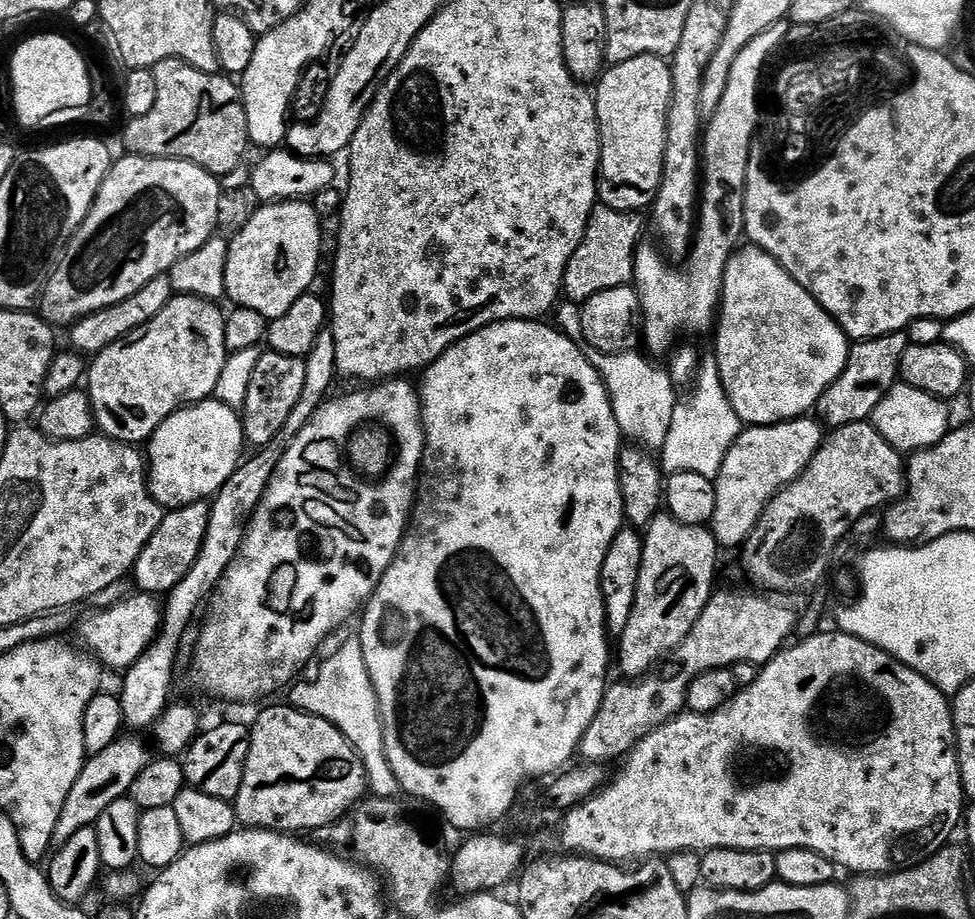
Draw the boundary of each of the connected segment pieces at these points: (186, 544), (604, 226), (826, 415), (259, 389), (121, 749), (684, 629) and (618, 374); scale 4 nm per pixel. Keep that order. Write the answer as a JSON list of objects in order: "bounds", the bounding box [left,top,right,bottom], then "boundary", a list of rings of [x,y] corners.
[{"bounds":[134,499,209,594],"boundary":[[[202,499],[197,504],[169,511],[165,515],[164,521],[158,530],[154,530],[150,542],[146,542],[142,554],[138,554],[136,559],[134,577],[141,593],[167,594],[174,586],[178,586],[178,582],[182,582],[182,578],[186,578],[186,574],[190,574],[206,538],[209,507],[209,501]]]},{"bounds":[564,203,641,302],"boundary":[[[597,203],[592,209],[588,225],[584,231],[578,250],[570,258],[564,271],[565,297],[583,302],[602,290],[625,287],[632,280],[632,267],[635,264],[636,249],[641,241],[640,219],[636,214],[615,212],[605,204]]]},{"bounds":[814,331,909,430],"boundary":[[[907,331],[891,332],[873,340],[855,341],[849,347],[848,361],[842,370],[842,374],[818,398],[814,409],[815,419],[828,430],[835,430],[851,424],[865,423],[871,417],[872,411],[878,406],[878,402],[882,402],[882,398],[886,398],[886,394],[897,384],[900,374],[900,363],[904,357],[904,351],[908,349],[909,343]]]},{"bounds":[242,350,306,446],"boundary":[[[271,350],[261,351],[242,409],[244,438],[249,445],[263,446],[275,438],[278,430],[282,430],[286,418],[290,418],[294,406],[298,406],[302,386],[306,386],[306,366],[301,357],[278,354]]]},{"bounds":[53,738,150,846],"boundary":[[[121,738],[106,746],[102,754],[88,756],[84,761],[82,774],[78,774],[78,782],[74,782],[70,794],[66,794],[66,802],[62,802],[62,814],[58,814],[58,826],[54,826],[53,845],[59,846],[70,842],[74,834],[83,828],[91,828],[102,818],[106,806],[125,799],[129,795],[134,780],[149,764],[150,755],[136,740]]]},{"bounds":[619,514,718,678],"boundary":[[[656,514],[643,533],[642,570],[638,574],[638,594],[634,598],[630,620],[624,632],[619,633],[620,672],[624,678],[643,678],[653,671],[690,634],[702,610],[714,595],[712,583],[716,580],[716,552],[718,545],[711,531],[704,526],[686,526],[667,514]]]},{"bounds":[584,350,678,450],"boundary":[[[592,350],[592,354],[584,354],[584,357],[598,370],[600,377],[603,379],[604,385],[607,386],[608,396],[611,398],[611,408],[614,410],[615,420],[619,424],[621,433],[628,439],[634,439],[635,443],[642,445],[650,450],[659,450],[663,448],[666,436],[670,430],[671,419],[678,403],[677,389],[671,381],[665,369],[652,366],[649,359],[643,355],[640,358],[634,356],[616,356],[616,358],[608,358],[608,356],[600,356]]]}]

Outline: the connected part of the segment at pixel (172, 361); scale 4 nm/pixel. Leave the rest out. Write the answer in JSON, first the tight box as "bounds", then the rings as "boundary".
{"bounds":[86,295,230,446],"boundary":[[[173,295],[171,302],[158,315],[150,318],[150,322],[146,322],[146,326],[138,326],[138,330],[134,330],[126,338],[122,338],[110,346],[106,346],[106,350],[95,353],[93,360],[96,361],[93,364],[91,361],[90,367],[86,372],[86,391],[92,400],[92,413],[96,415],[96,428],[103,435],[109,436],[112,440],[121,440],[123,444],[133,446],[143,445],[152,439],[153,434],[158,430],[158,426],[162,426],[162,422],[166,422],[166,418],[170,418],[177,408],[183,408],[189,404],[198,404],[202,400],[209,399],[215,393],[218,386],[218,374],[222,374],[222,366],[230,355],[226,346],[225,313],[223,311],[220,312],[220,307],[219,303],[203,300],[197,296]]]}

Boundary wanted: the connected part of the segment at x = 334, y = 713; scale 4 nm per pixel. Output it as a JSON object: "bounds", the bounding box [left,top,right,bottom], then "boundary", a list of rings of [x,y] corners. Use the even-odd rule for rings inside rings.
{"bounds":[291,635,402,802],"boundary":[[[359,635],[352,637],[337,650],[333,656],[324,660],[324,665],[316,672],[313,680],[305,684],[296,682],[291,685],[291,707],[308,712],[311,716],[322,718],[333,724],[341,734],[352,743],[352,748],[364,763],[364,772],[368,775],[367,791],[373,797],[387,802],[402,789],[394,770],[390,770],[390,762],[386,758],[386,742],[384,727],[380,721],[380,707],[374,686],[370,682],[370,674],[366,670],[366,658],[362,654]]]}

